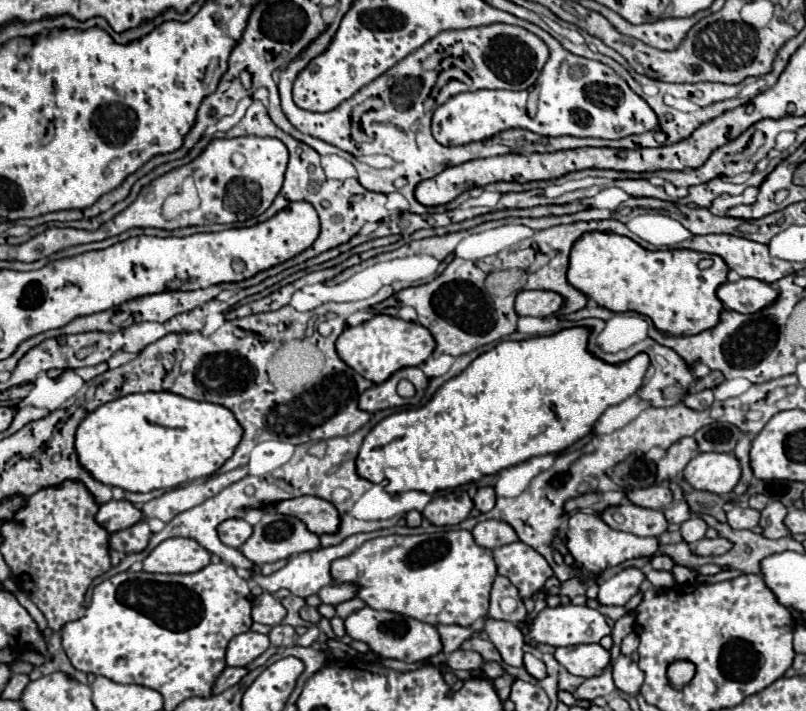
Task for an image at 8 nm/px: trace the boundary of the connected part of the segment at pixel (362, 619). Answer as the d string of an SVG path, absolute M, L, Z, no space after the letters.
M364 606L356 612L352 612L348 618L344 618L344 628L352 640L360 640L360 642L368 644L370 650L382 658L418 662L418 660L426 660L426 658L442 652L442 642L440 642L436 626L420 622L416 618L396 614L396 612L388 612L388 610L378 612L378 610L372 610L370 606Z

